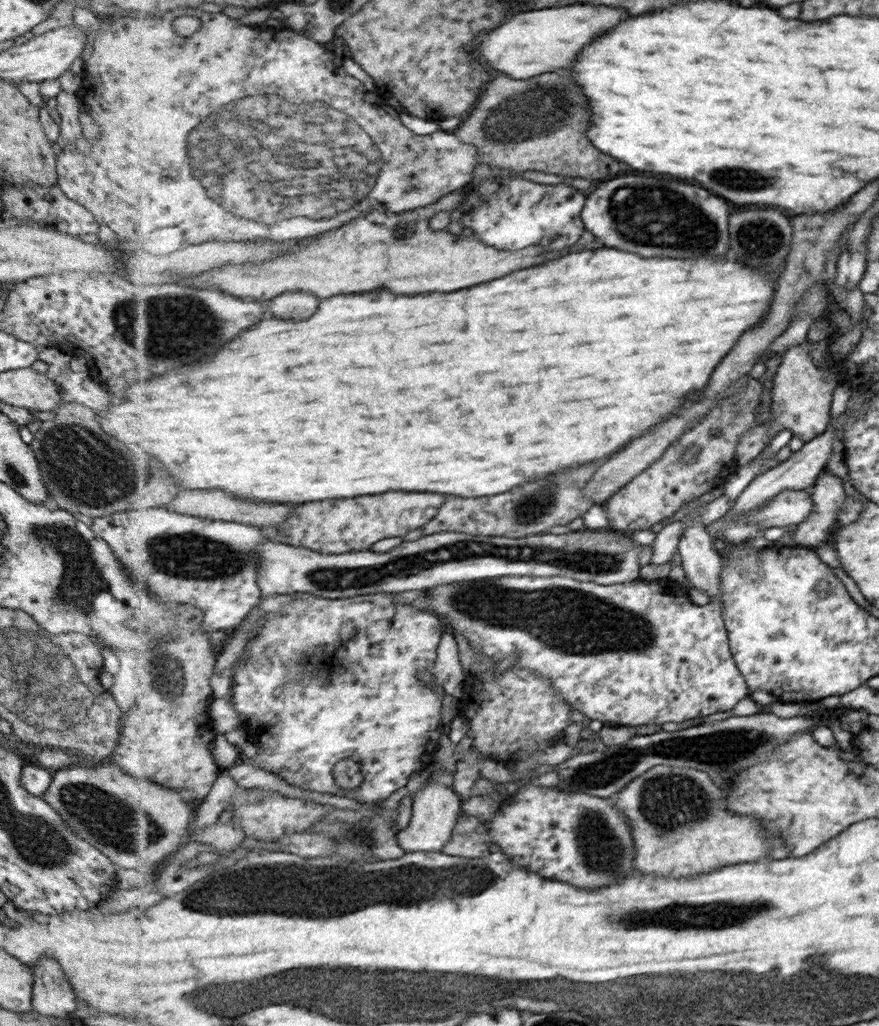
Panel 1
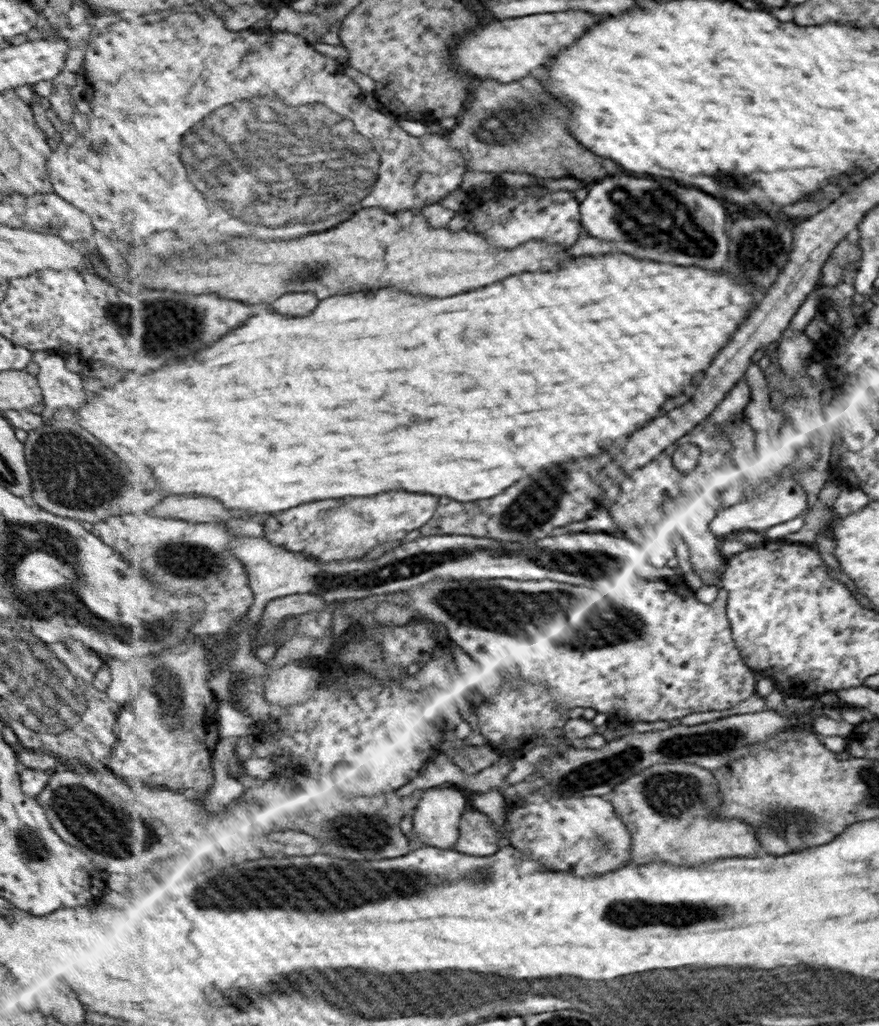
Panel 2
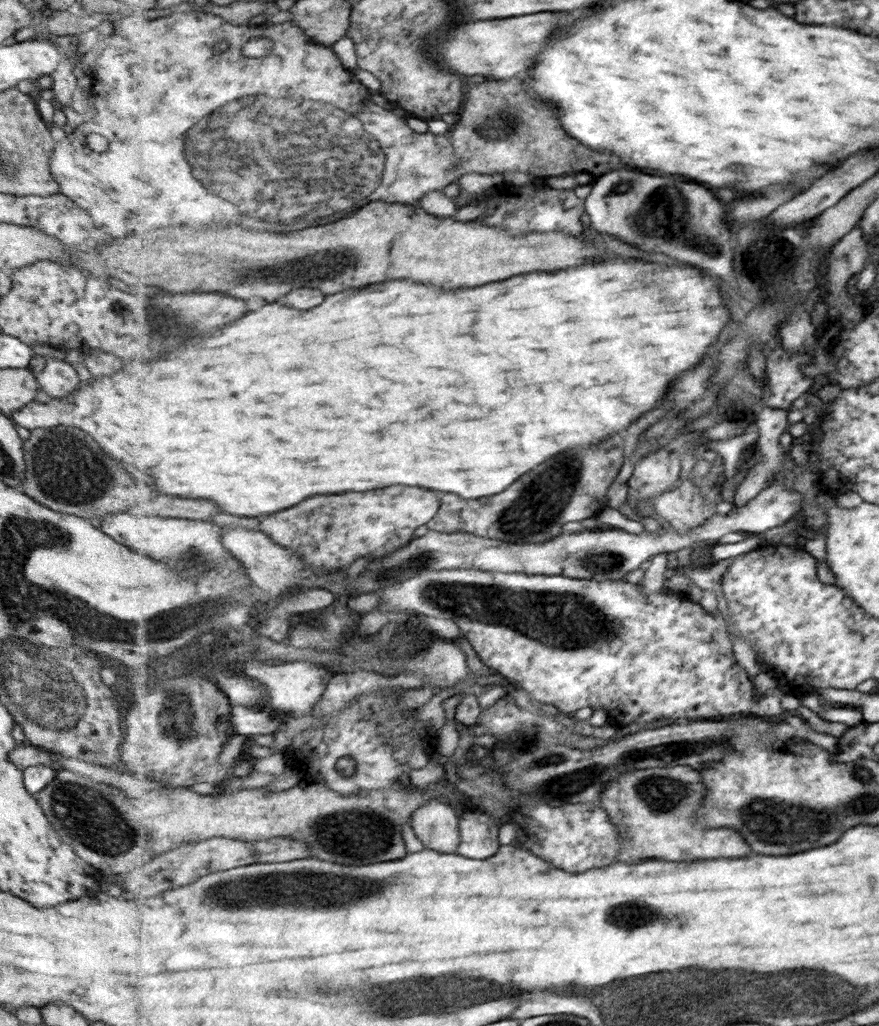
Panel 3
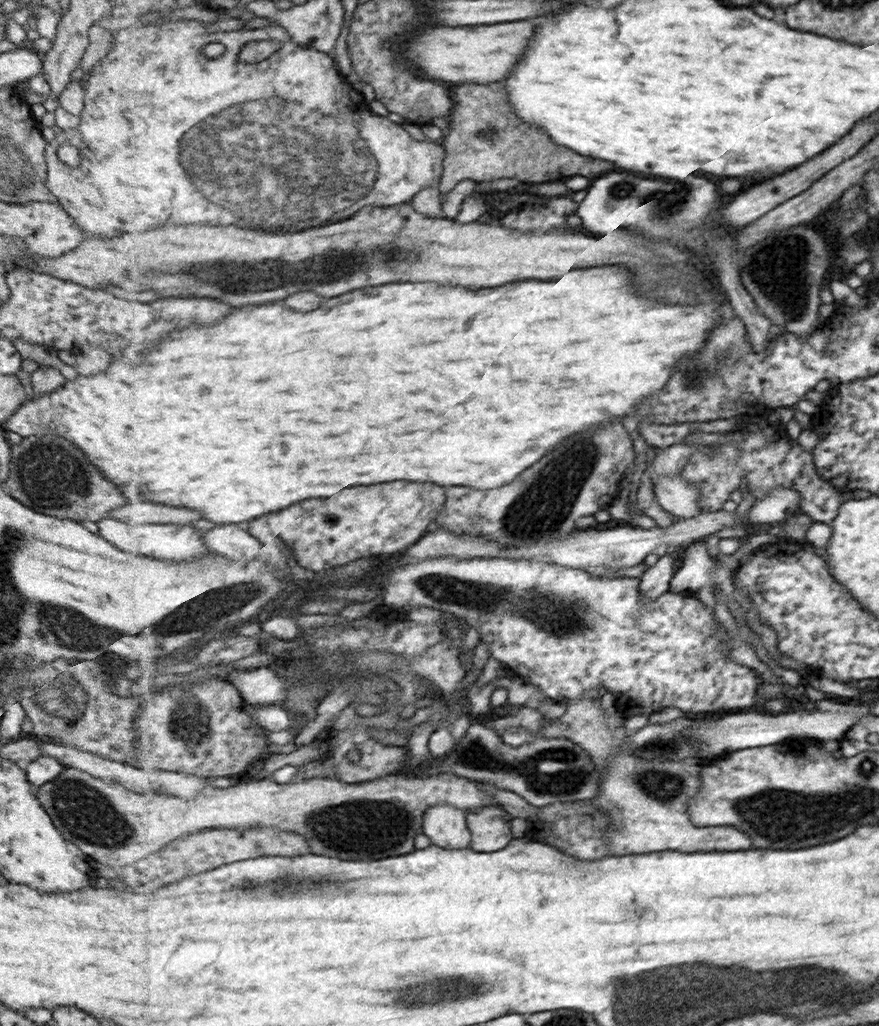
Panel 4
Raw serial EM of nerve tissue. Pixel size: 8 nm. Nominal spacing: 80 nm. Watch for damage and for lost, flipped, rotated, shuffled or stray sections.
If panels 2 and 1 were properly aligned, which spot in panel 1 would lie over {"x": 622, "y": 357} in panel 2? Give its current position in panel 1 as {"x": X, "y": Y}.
{"x": 626, "y": 354}

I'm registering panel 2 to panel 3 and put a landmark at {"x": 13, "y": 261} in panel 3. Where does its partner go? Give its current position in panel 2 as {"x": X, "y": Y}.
{"x": 9, "y": 264}

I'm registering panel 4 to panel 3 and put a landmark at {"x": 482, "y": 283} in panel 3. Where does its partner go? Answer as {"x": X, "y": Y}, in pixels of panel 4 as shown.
{"x": 475, "y": 289}

